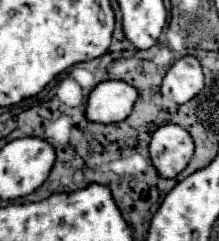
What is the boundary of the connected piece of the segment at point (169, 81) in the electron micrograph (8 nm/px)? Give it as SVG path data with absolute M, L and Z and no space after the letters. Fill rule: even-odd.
M183 56L173 66L167 70L163 84L161 84L161 94L165 98L171 98L175 104L185 104L193 96L199 94L203 88L203 72L193 56Z

